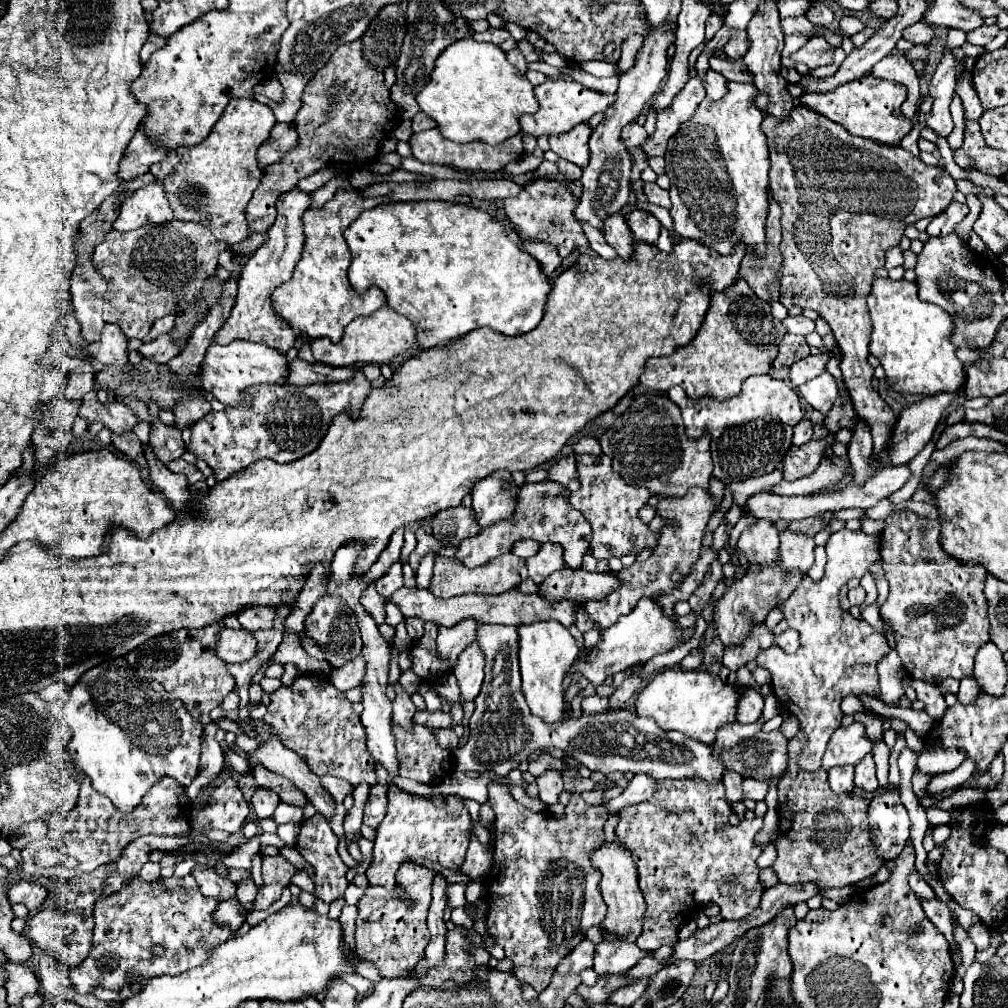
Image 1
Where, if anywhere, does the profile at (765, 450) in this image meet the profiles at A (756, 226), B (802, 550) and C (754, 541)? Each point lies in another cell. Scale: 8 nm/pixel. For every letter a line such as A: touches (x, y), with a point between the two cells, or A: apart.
A: apart
B: apart
C: apart

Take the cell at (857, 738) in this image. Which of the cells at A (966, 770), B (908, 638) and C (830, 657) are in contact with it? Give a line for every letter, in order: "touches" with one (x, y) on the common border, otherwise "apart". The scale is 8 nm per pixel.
A: apart
B: apart
C: touches (826, 746)

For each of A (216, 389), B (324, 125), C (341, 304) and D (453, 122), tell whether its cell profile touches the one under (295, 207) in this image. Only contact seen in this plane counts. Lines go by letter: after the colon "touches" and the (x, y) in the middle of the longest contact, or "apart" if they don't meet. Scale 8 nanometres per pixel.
A: touches (252, 342)
B: touches (275, 207)
C: touches (291, 274)
D: apart

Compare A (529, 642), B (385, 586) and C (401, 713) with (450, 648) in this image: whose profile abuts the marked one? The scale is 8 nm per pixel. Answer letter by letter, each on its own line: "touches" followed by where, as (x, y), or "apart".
A: apart
B: apart
C: apart

